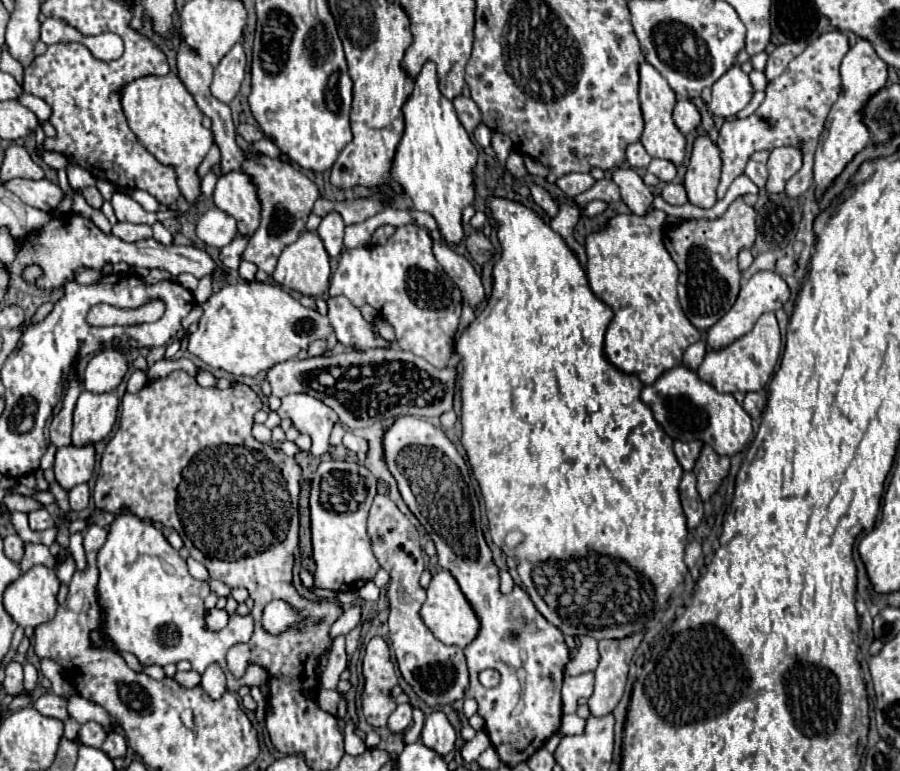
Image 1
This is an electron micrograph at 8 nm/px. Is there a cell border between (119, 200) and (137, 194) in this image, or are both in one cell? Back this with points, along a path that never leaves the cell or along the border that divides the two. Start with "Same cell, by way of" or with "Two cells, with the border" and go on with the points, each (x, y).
Two cells, with the border (130, 194), (131, 198), (138, 202), (147, 212), (155, 213), (159, 211)

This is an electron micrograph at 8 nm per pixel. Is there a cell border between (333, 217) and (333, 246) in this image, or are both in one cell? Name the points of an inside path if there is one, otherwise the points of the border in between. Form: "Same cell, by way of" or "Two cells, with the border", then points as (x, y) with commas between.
Same cell, by way of (325, 231)

